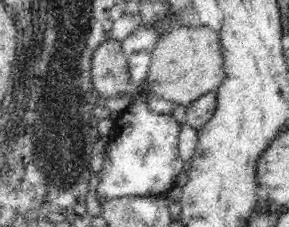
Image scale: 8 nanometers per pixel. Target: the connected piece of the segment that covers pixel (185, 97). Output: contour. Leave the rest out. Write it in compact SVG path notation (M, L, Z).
M176 25L158 38L153 55L151 55L146 81L159 98L186 108L199 99L199 96L216 90L225 76L219 32L207 26Z

